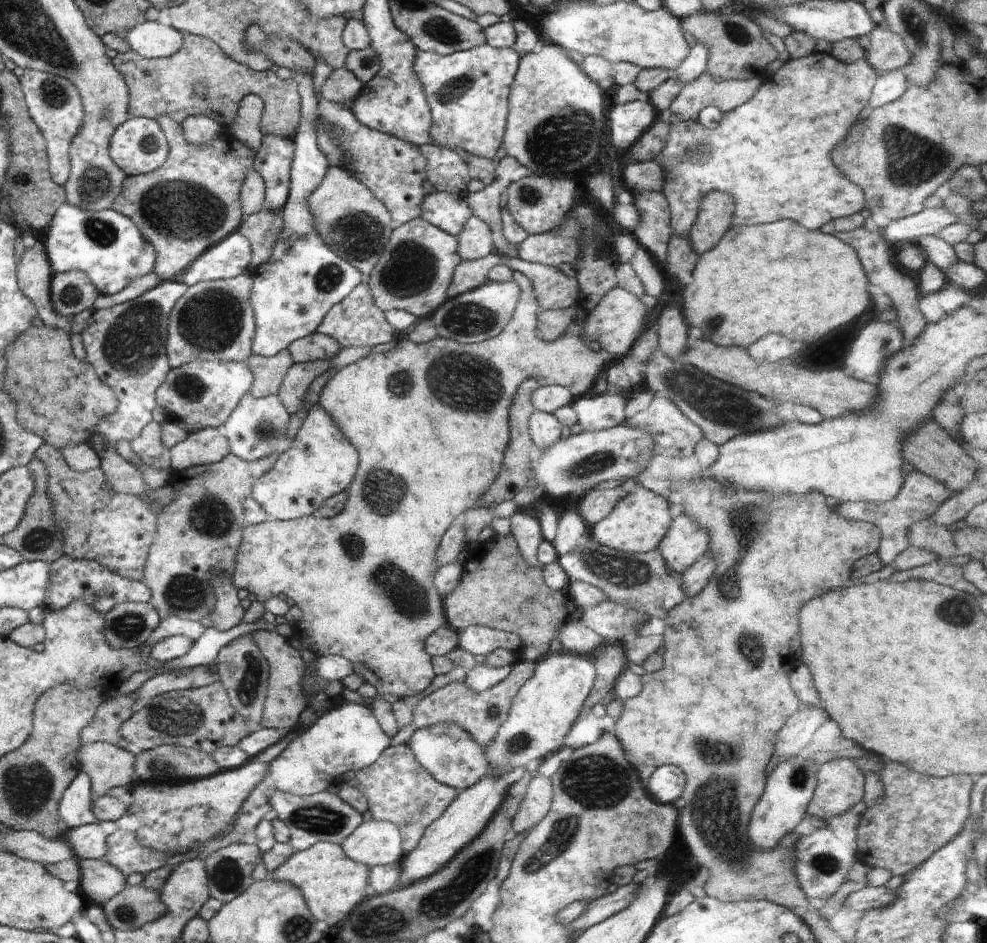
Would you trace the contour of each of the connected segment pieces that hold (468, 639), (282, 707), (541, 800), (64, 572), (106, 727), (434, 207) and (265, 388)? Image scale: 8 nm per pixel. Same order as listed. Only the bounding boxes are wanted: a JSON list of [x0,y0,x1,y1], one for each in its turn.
[[459,626,521,656],[253,631,307,732],[511,775,553,835],[46,555,151,615],[82,693,137,749],[420,191,473,237],[244,349,294,398]]

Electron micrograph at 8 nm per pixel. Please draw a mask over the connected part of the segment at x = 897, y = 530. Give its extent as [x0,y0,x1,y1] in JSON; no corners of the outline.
[836,471,951,564]

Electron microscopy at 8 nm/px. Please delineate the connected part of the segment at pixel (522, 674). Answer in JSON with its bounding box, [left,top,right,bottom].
[414,661,535,750]

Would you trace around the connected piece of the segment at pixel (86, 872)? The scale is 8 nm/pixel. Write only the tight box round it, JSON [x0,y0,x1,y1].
[75,859,126,904]

